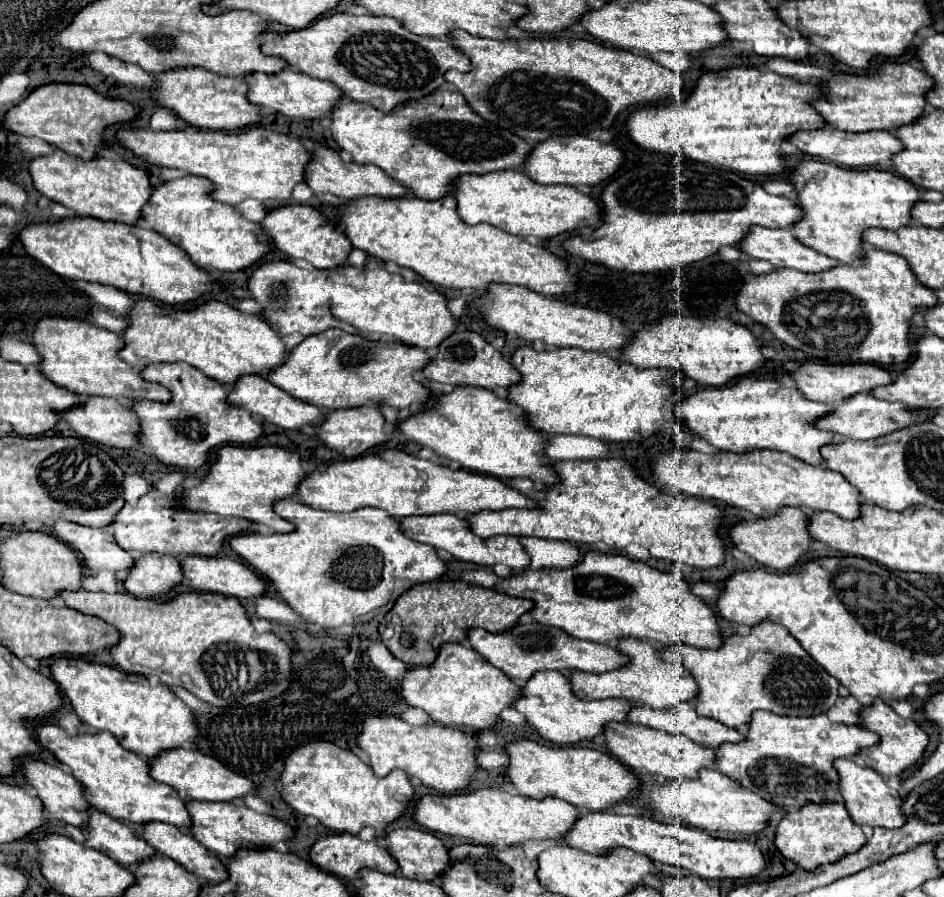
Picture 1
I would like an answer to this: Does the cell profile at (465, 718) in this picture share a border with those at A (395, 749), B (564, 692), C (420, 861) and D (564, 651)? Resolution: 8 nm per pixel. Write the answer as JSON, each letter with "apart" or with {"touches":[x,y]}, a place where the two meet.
{"A":{"touches":[447,725]},"B":{"touches":[518,694]},"C":"apart","D":{"touches":[490,663]}}

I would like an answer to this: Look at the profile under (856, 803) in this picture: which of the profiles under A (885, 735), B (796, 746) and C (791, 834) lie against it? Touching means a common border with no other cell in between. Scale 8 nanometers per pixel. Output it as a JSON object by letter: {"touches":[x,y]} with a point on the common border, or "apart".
{"A":{"touches":[869,767]},"B":{"touches":[837,774]},"C":{"touches":[850,815]}}

